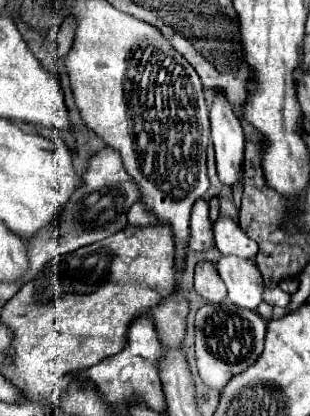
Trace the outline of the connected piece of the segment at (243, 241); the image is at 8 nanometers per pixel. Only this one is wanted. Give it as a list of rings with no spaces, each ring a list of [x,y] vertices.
[[[219,215],[219,219],[213,225],[213,235],[215,235],[215,247],[223,255],[239,255],[247,259],[257,255],[257,243],[249,239],[231,217]]]

